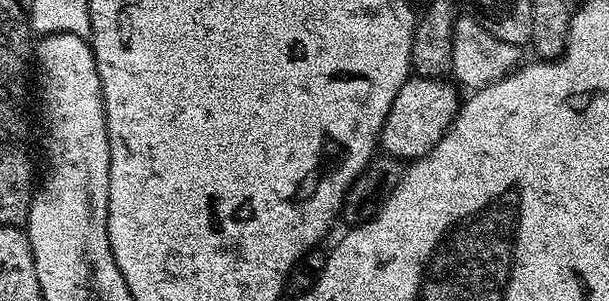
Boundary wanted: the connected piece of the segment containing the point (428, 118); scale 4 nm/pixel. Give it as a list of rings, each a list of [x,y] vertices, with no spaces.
[[[409,76],[406,84],[398,88],[398,96],[394,96],[394,104],[390,104],[390,112],[378,139],[379,149],[387,157],[415,160],[429,154],[434,144],[442,140],[462,105],[461,95],[456,95],[457,87],[449,82],[444,78]]]

